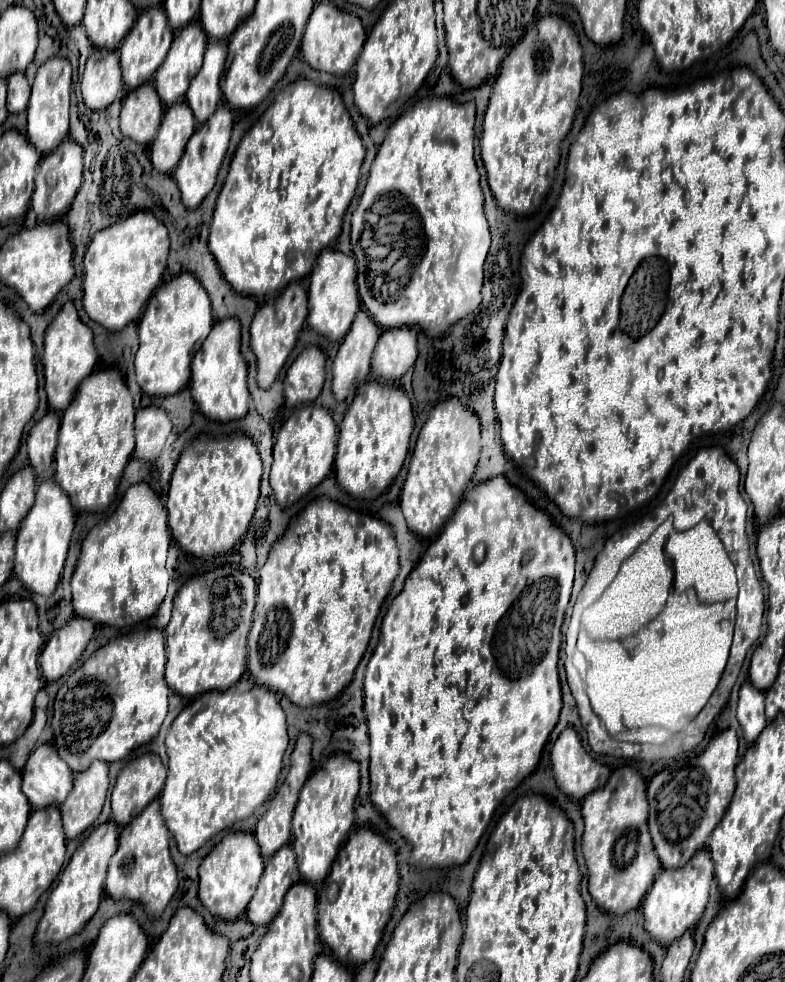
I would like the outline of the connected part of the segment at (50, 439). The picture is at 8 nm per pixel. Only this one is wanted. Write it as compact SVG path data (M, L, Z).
M46 412L44 418L40 418L30 430L28 456L38 476L42 476L48 470L54 458L58 428L60 428L60 416L56 412Z

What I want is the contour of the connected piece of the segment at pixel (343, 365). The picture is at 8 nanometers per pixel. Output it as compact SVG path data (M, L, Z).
M364 308L356 314L348 336L340 344L340 350L332 364L332 390L338 402L346 400L370 374L370 356L378 342L380 328L368 320L368 312Z

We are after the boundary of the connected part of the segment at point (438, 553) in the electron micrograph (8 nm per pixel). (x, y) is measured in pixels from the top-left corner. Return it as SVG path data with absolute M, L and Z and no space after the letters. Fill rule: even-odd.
M448 520L442 534L426 548L416 568L406 578L402 592L394 598L390 610L382 620L382 632L378 646L368 662L364 676L364 710L368 716L370 730L370 800L380 808L384 818L392 828L396 828L410 844L412 844L412 862L418 866L456 866L464 864L472 850L476 848L480 836L484 834L492 812L502 802L502 798L516 788L538 764L542 748L558 722L562 708L562 690L558 678L558 650L560 648L534 648L532 634L508 634L508 626L504 626L504 616L510 606L518 600L518 592L524 590L524 560L512 562L512 566L498 564L498 554L488 546L482 562L474 560L474 540L470 536L472 526L456 524Z

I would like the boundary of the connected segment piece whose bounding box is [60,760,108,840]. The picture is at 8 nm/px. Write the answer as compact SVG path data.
M92 764L88 772L74 776L74 788L60 806L66 838L72 840L94 824L108 792L108 764Z

